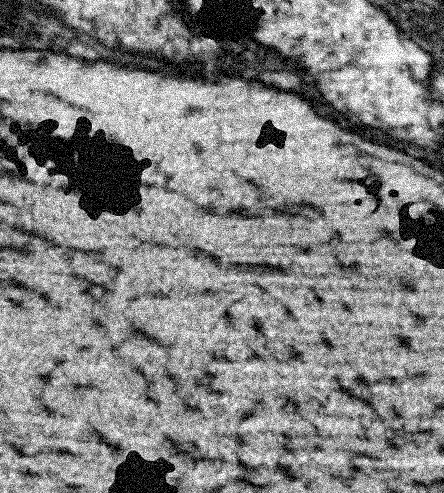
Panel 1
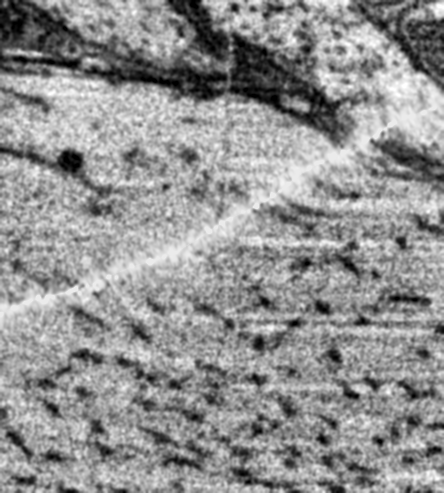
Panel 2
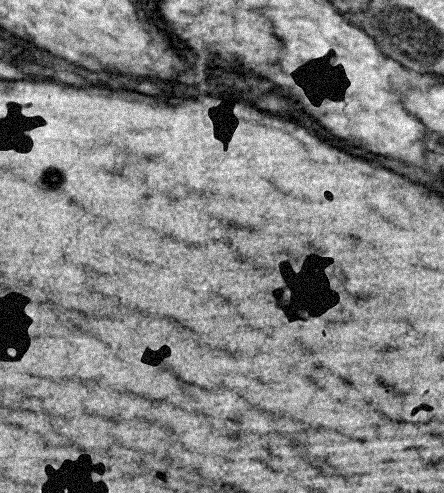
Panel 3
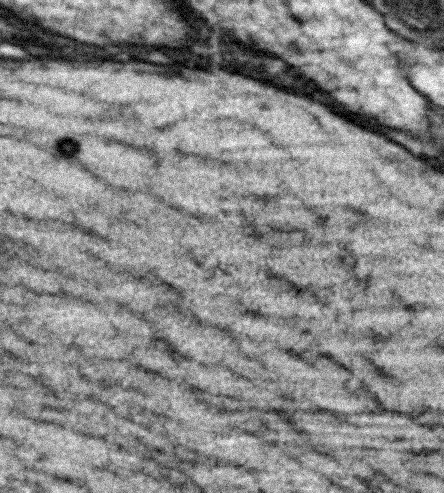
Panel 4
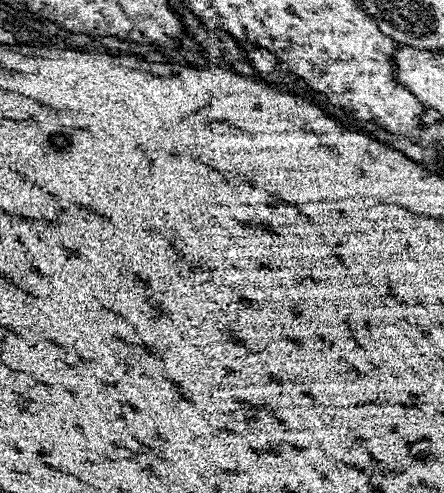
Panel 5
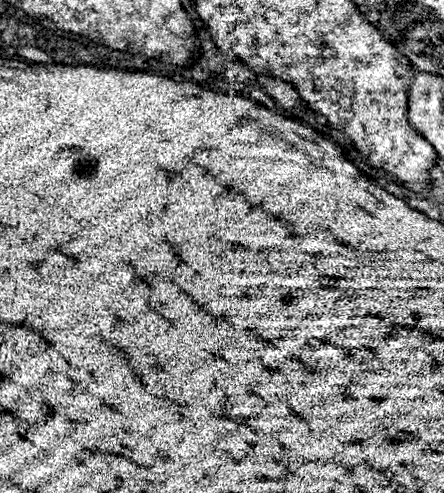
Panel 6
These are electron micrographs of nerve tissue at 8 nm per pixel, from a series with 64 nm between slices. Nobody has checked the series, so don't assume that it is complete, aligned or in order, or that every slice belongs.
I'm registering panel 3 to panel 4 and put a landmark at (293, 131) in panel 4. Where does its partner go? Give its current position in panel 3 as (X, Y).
(278, 159)

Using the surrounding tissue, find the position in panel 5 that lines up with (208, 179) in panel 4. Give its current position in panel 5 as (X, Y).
(199, 185)

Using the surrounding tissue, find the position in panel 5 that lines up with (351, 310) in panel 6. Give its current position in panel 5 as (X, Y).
(343, 276)

